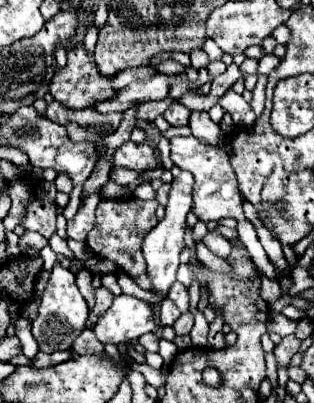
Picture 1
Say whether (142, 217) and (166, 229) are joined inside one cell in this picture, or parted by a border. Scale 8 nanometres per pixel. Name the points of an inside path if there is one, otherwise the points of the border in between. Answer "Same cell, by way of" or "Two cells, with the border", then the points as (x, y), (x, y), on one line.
Two cells, with the border (153, 292), (152, 282), (147, 274), (147, 264), (145, 264), (141, 246), (144, 237), (156, 227), (159, 221)

